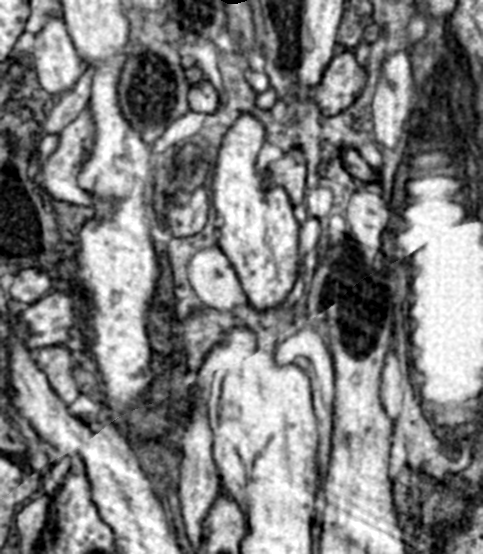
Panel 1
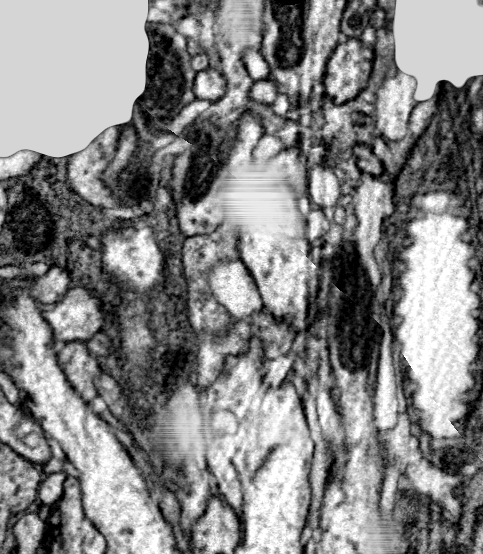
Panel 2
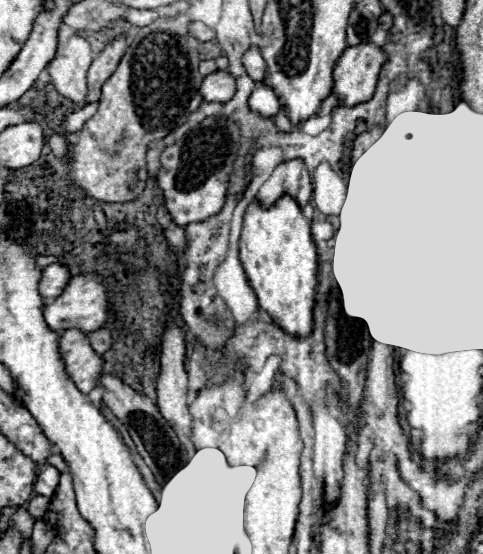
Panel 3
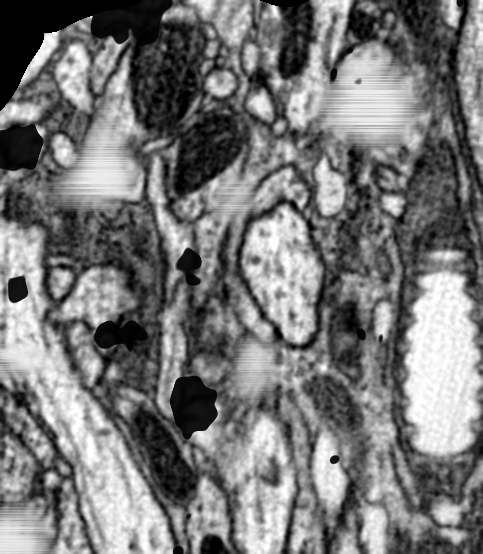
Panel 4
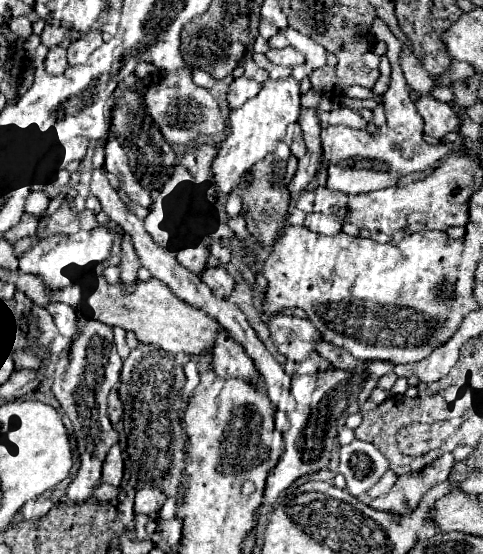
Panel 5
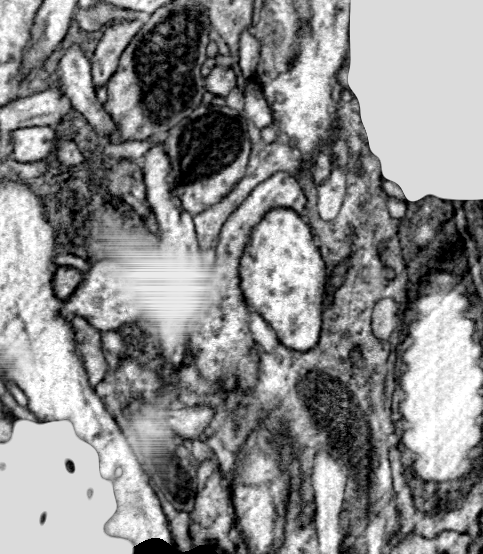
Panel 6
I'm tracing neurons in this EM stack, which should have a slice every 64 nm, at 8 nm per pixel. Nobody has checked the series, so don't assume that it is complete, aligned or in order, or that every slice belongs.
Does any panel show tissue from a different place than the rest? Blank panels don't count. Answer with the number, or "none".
5

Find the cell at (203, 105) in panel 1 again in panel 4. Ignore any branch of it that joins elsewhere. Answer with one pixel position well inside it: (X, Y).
(220, 85)

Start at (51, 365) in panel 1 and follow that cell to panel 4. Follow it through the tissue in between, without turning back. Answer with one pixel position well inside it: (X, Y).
(80, 339)

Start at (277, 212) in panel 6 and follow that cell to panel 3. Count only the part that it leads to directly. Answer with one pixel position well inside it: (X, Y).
(276, 247)

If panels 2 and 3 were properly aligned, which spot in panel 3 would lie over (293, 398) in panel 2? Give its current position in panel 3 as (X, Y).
(287, 392)

